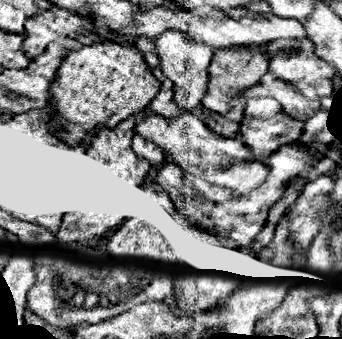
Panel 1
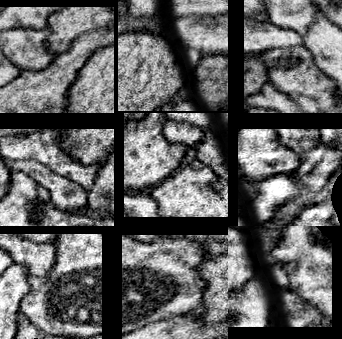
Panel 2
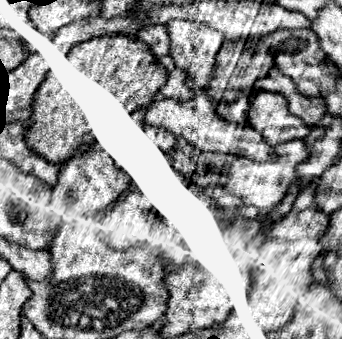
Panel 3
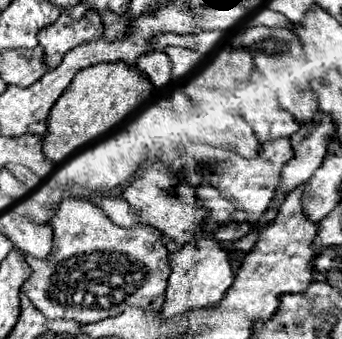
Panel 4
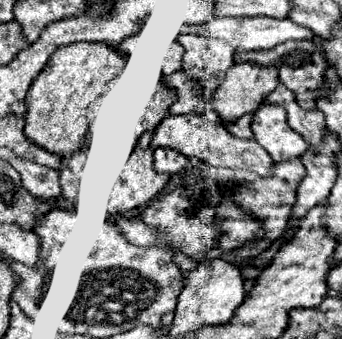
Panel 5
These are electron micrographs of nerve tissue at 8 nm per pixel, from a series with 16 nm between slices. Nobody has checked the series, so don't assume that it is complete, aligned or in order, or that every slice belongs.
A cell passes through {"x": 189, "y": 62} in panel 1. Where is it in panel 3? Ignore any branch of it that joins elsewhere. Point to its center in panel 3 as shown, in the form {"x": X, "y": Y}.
{"x": 193, "y": 46}

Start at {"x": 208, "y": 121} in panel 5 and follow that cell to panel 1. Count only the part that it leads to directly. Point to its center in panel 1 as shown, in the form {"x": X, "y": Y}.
{"x": 187, "y": 142}

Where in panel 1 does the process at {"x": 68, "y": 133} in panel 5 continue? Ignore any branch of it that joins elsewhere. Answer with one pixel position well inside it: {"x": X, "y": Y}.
{"x": 101, "y": 84}

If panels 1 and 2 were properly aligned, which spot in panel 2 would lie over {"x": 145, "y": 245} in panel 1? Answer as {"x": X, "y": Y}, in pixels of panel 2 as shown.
{"x": 192, "y": 195}

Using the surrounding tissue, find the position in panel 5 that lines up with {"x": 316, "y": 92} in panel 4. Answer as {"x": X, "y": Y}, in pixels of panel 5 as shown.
{"x": 323, "y": 110}

